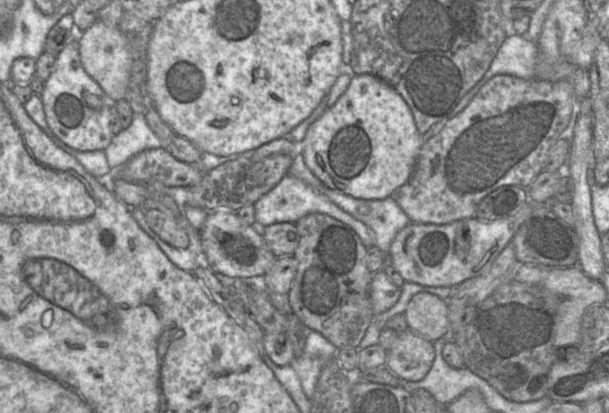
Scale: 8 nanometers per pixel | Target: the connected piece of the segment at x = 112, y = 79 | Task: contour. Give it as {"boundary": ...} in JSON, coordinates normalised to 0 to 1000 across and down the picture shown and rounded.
{"boundary":[[[161,48],[140,75],[131,80],[126,77],[126,90],[130,92],[131,148],[138,169],[164,206],[182,242],[187,247],[204,242],[209,225],[217,162],[217,140],[207,87],[199,77],[194,63],[181,65],[171,53]]]}

